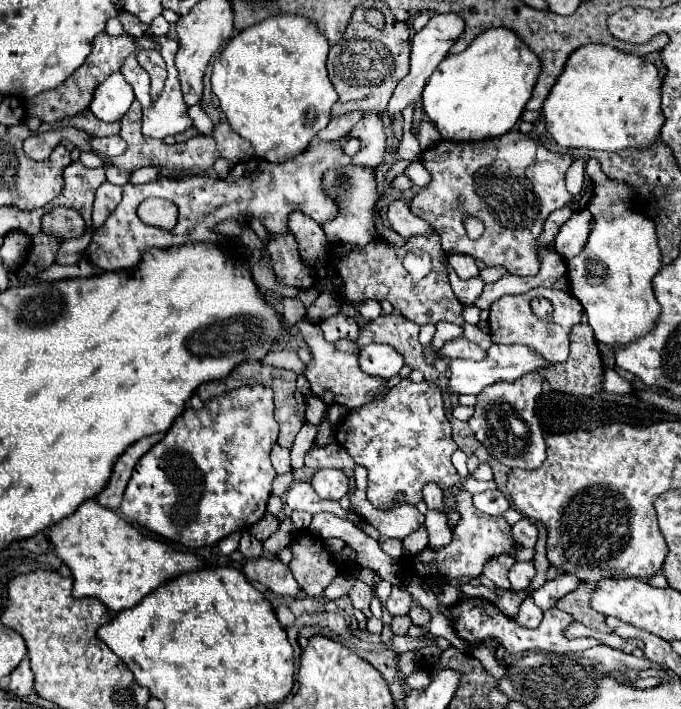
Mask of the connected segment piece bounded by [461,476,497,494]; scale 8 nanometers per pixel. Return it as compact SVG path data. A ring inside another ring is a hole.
M465 478L465 480L461 480L461 488L463 490L467 490L467 492L471 492L471 494L477 494L477 492L483 492L483 490L495 490L497 488L497 484L491 480L491 482L479 482L479 480L475 480L475 478Z

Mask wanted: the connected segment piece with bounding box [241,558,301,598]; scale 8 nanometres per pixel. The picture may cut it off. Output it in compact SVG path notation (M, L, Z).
M255 558L255 560L247 560L241 566L241 572L245 574L247 580L261 582L267 588L271 588L275 594L297 598L297 594L301 592L301 588L297 586L289 566L283 564L279 558Z

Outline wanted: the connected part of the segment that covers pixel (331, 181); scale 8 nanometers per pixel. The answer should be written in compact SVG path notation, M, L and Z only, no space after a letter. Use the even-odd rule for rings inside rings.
M347 164L345 168L333 168L327 170L321 178L321 186L329 198L333 198L339 206L339 214L333 222L323 224L323 230L327 234L327 240L333 244L355 244L365 246L373 240L377 240L377 230L373 226L373 208L379 200L377 196L377 174L369 166L357 166Z

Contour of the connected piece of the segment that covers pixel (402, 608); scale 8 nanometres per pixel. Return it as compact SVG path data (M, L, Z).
M401 584L401 586L393 586L393 592L391 592L385 608L387 608L389 614L393 614L393 616L405 616L405 614L409 614L409 610L411 610L411 602L413 602L413 600L411 600L407 588Z

